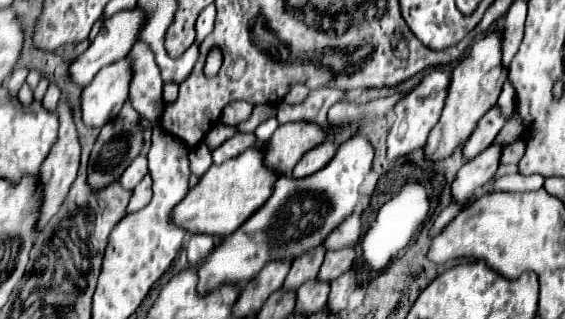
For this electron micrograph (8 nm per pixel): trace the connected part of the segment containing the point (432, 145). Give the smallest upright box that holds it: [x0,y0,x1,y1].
[424,34,508,162]

